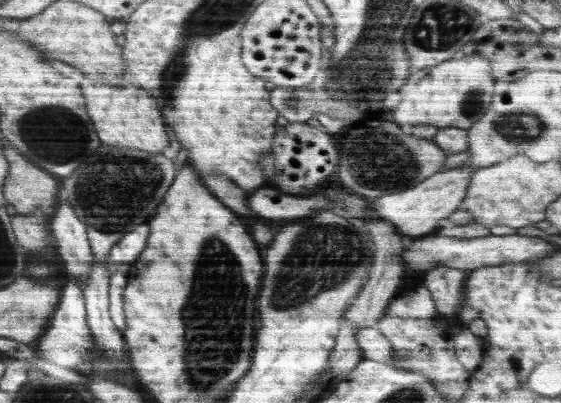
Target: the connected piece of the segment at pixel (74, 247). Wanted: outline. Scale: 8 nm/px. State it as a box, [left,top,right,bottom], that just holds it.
[48,198,92,286]

